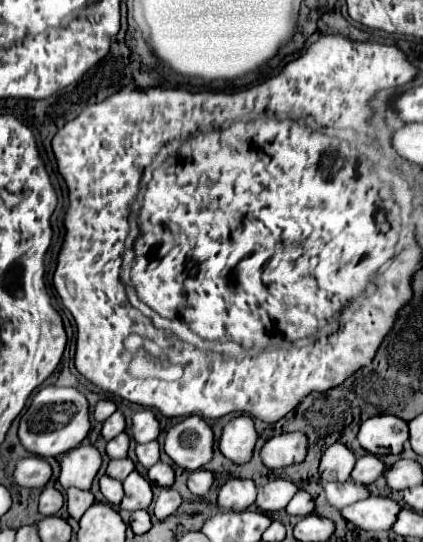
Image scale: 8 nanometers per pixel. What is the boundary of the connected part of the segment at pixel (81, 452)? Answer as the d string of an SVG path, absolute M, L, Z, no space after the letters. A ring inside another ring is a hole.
M80 445L76 449L70 449L62 461L60 461L60 485L64 489L78 487L78 489L90 489L92 479L96 477L100 469L100 453L92 445Z

